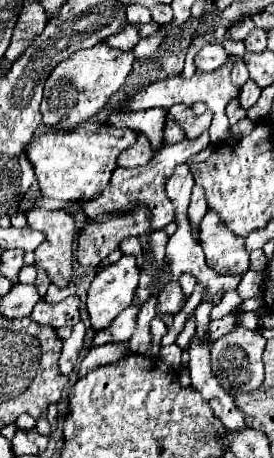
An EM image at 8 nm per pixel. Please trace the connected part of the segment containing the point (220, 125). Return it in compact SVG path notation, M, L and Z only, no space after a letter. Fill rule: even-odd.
M229 57L229 61L213 71L213 73L203 73L203 71L197 71L191 79L183 79L181 75L175 75L175 77L169 77L169 79L163 79L163 81L157 81L157 83L151 83L147 85L145 89L141 89L139 93L135 93L133 97L127 97L123 99L121 103L121 109L123 111L143 111L143 109L151 109L151 107L161 107L161 109L169 109L173 107L175 103L185 103L185 105L193 105L193 103L205 103L213 113L215 113L215 119L213 119L213 125L211 125L211 143L223 143L227 137L231 137L229 133L229 123L227 123L227 115L225 115L225 105L233 99L239 97L241 93L241 87L233 85L231 83L231 77L229 77L229 71L231 71L231 63L235 61L237 57Z

